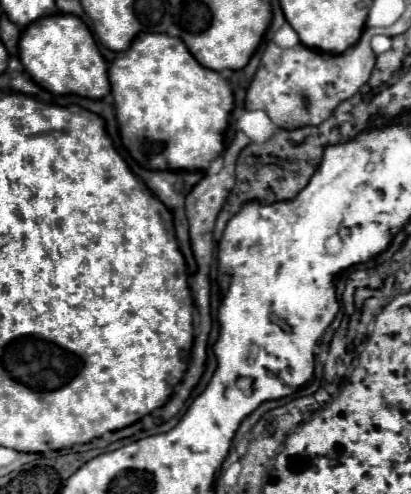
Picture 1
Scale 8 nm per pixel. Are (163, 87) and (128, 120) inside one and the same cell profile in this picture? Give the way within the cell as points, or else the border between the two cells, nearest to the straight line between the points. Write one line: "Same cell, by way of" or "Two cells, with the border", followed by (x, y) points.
Same cell, by way of (140, 103), (125, 115)

